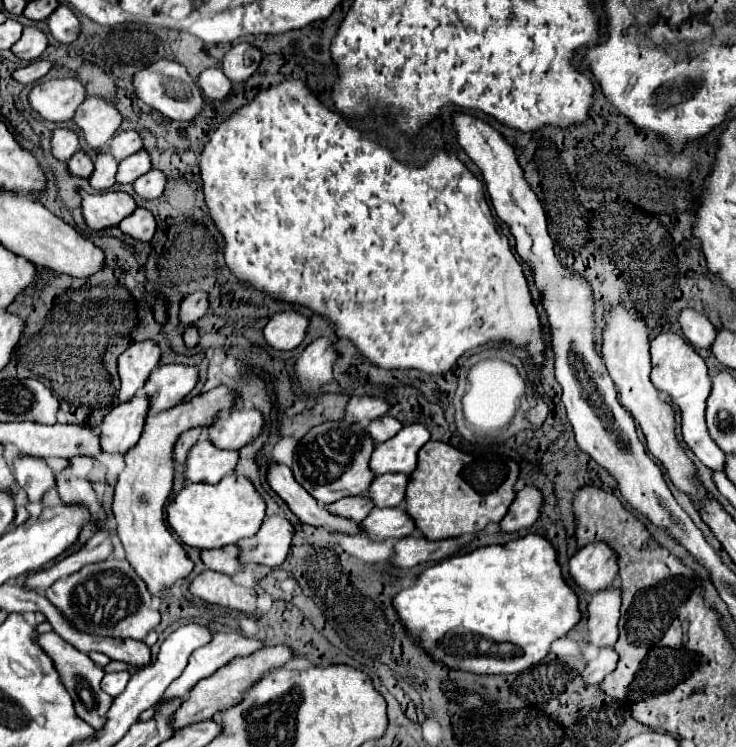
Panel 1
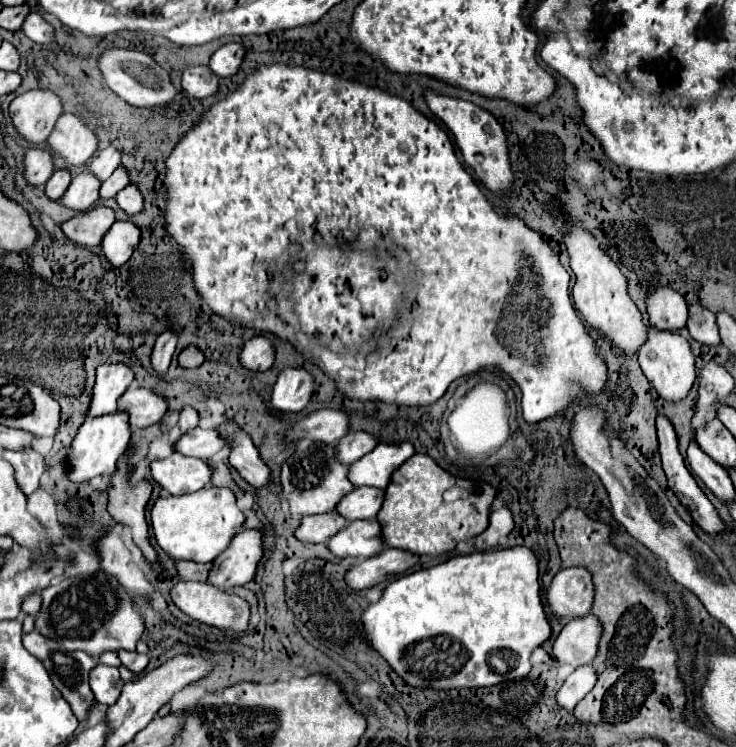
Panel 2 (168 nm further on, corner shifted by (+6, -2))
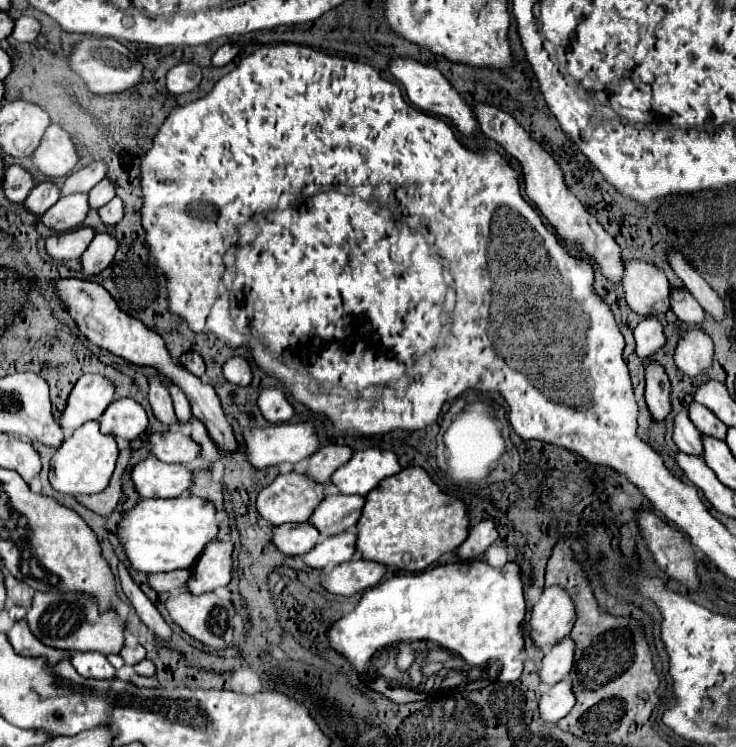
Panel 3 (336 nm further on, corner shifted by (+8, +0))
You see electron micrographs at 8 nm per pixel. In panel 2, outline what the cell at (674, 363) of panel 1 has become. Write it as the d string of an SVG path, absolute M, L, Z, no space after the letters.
M652 329L648 333L648 341L640 347L638 353L638 361L640 367L646 375L646 379L650 381L650 387L666 401L682 401L688 397L694 381L696 381L696 367L694 367L694 355L692 349L688 345L688 341L672 331L660 331L660 329Z

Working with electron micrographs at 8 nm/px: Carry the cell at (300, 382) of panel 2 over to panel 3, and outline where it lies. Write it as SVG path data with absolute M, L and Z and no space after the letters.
M264 389L258 397L258 407L262 411L262 417L270 423L284 423L290 421L294 415L292 405L288 403L286 395L282 389Z

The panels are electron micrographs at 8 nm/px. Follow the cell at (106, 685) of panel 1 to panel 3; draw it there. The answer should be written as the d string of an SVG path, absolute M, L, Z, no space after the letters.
M78 651L72 655L72 665L82 677L92 679L112 679L116 677L116 669L108 663L106 655L98 651Z

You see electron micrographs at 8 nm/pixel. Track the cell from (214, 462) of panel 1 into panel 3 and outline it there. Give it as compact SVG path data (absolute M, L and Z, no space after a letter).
M150 455L132 467L130 481L142 499L172 499L186 493L192 483L192 471L188 471L184 465L162 463Z

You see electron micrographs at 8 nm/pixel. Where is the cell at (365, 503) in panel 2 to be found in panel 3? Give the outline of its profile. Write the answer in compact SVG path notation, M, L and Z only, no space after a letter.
M326 493L320 505L310 517L310 525L320 531L322 537L332 537L356 527L364 507L364 497Z

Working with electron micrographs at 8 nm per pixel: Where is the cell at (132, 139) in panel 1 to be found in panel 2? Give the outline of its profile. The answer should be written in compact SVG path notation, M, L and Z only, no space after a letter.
M106 147L106 149L102 149L102 151L92 159L92 163L88 165L88 169L90 169L100 181L106 181L118 165L120 165L120 151L118 151L116 147Z

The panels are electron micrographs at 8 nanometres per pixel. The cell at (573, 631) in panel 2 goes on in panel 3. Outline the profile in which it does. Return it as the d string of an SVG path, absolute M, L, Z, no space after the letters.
M566 637L560 643L556 643L548 655L544 655L542 665L538 669L540 685L546 689L562 681L570 673L572 663L574 663L574 641Z

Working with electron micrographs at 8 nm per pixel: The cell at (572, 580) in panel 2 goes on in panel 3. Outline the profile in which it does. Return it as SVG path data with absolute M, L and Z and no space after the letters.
M560 587L544 589L540 601L532 607L530 621L526 623L532 643L546 649L570 635L574 627L574 603Z

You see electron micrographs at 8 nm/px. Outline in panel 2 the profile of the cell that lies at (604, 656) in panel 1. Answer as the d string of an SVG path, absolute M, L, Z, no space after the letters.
M582 665L578 667L560 687L556 699L564 709L574 709L576 703L596 685L598 677L596 677L596 669L592 669L592 665Z

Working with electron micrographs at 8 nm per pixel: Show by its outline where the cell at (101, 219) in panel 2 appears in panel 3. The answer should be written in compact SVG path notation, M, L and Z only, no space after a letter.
M78 227L70 233L52 235L46 239L46 253L48 253L48 257L52 257L56 261L80 259L82 251L86 251L92 237L94 237L94 229L90 229L90 227Z

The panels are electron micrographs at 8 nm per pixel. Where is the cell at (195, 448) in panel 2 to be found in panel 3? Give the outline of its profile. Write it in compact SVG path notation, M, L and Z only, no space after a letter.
M180 431L152 433L148 437L150 453L164 463L190 463L198 457L200 445L196 445L188 435Z

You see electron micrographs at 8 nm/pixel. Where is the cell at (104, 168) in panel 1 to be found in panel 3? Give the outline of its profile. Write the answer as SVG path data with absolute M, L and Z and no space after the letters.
M76 193L58 199L54 207L50 207L40 221L54 233L64 233L64 231L74 231L78 229L88 213L88 195L86 193Z

